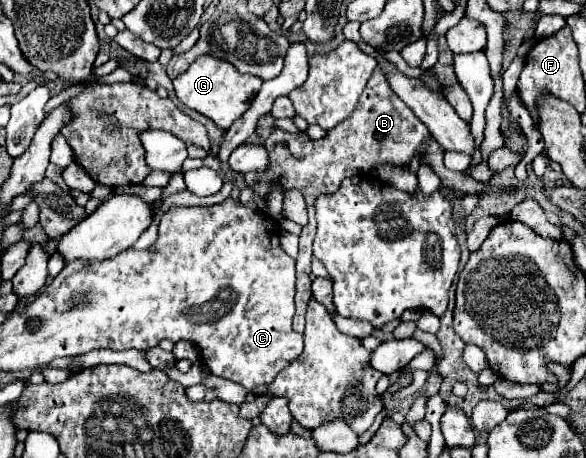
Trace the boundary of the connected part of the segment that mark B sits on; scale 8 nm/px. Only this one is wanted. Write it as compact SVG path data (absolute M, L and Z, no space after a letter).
M375 67L367 89L363 91L363 97L359 99L359 109L349 117L349 121L343 121L343 125L337 125L331 129L323 139L313 141L305 133L287 133L281 129L273 129L265 141L265 149L269 153L269 165L261 173L245 173L245 185L257 193L259 197L267 197L273 191L287 193L289 189L299 189L307 201L309 211L309 223L302 228L299 236L299 253L297 255L297 295L295 295L295 317L293 317L293 329L303 333L305 327L305 309L307 301L311 297L311 255L313 255L313 239L317 233L317 221L315 221L315 199L325 193L335 193L341 187L341 181L347 177L355 177L361 171L369 171L375 165L393 163L393 165L409 165L417 151L427 145L427 151L419 153L419 163L429 165L433 173L441 179L441 185L453 191L459 191L463 195L485 195L489 193L491 183L475 181L473 177L451 171L443 165L443 149L441 145L431 137L429 129L411 113L411 109L397 97L397 93L391 89L387 81L387 73L383 67Z

